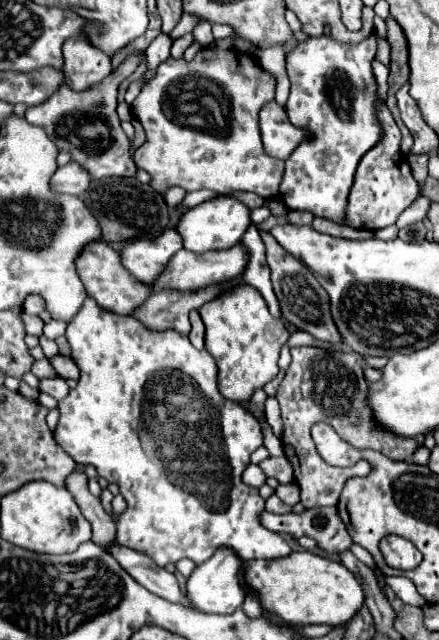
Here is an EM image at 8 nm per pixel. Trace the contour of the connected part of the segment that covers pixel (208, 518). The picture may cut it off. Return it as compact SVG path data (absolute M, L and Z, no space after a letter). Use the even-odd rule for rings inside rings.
M87 298L85 304L79 308L79 312L73 316L73 320L69 320L67 324L67 340L71 344L71 358L75 360L75 364L81 368L81 378L77 382L77 386L69 392L69 396L65 400L59 402L59 424L55 430L55 438L59 442L59 446L81 466L85 464L93 464L99 472L99 476L103 476L107 482L115 482L121 488L121 496L127 502L127 510L117 518L117 542L125 544L129 548L141 550L147 556L151 556L159 566L167 566L169 562L177 562L181 558L189 558L197 564L207 562L215 550L219 548L229 548L233 550L243 562L245 560L253 560L253 558L279 558L279 556L287 556L291 554L289 544L283 540L281 534L277 532L269 532L263 524L261 524L261 512L265 510L265 500L259 496L259 490L253 486L247 486L241 480L241 474L245 470L245 466L251 460L251 454L263 444L263 436L261 436L261 426L259 420L255 416L249 416L249 410L243 408L239 402L227 400L221 392L219 392L219 384L217 384L217 364L211 358L211 354L207 350L195 350L189 342L187 336L181 336L173 330L167 332L155 332L155 330L147 330L145 326L141 326L141 322L137 322L135 318L129 316L119 316L113 312L105 312L101 310L93 298Z

